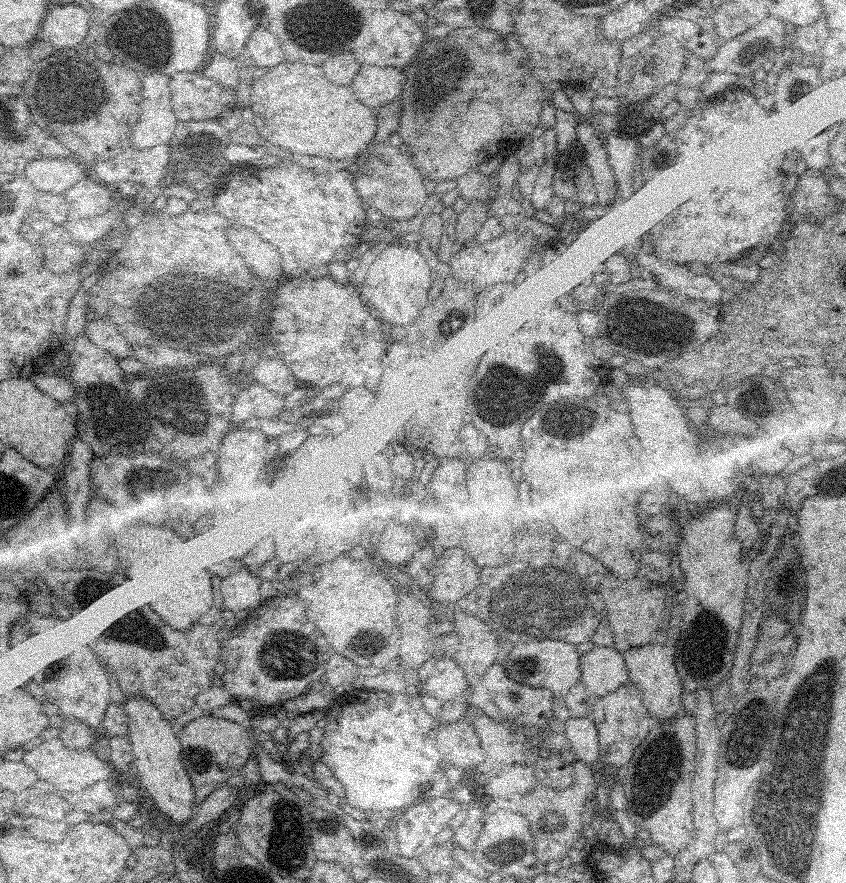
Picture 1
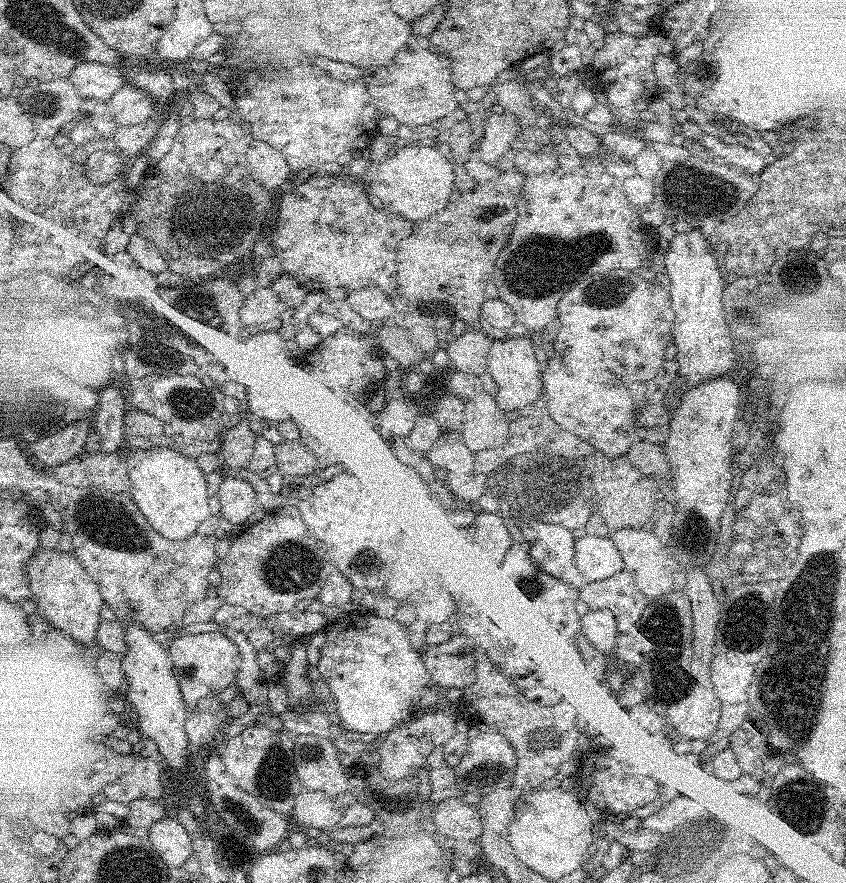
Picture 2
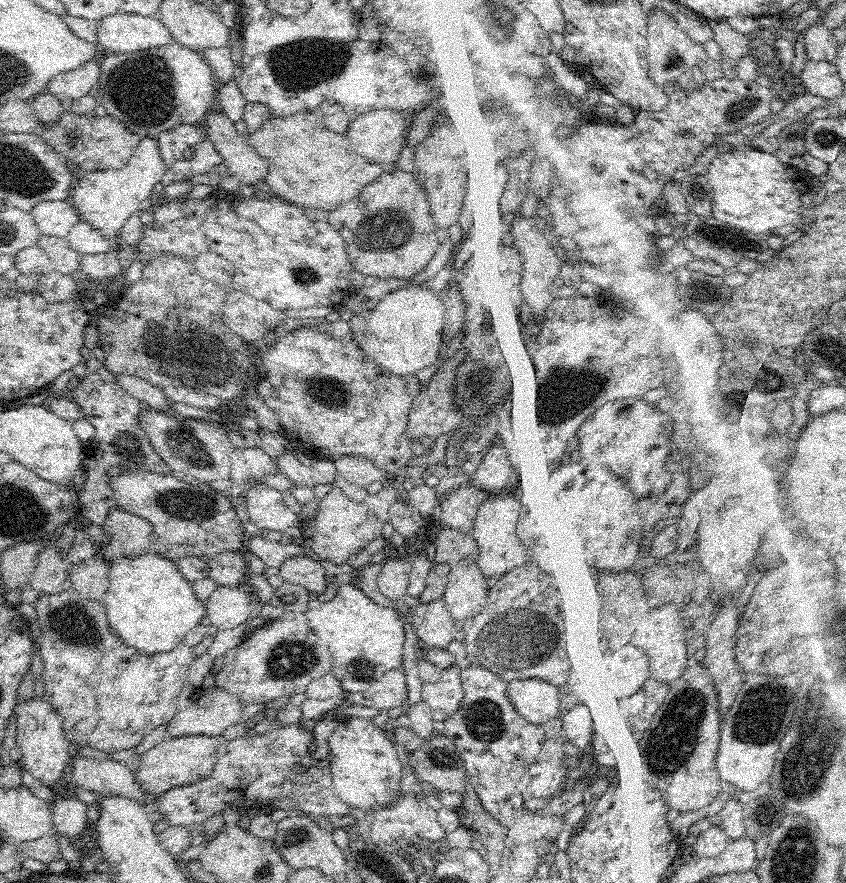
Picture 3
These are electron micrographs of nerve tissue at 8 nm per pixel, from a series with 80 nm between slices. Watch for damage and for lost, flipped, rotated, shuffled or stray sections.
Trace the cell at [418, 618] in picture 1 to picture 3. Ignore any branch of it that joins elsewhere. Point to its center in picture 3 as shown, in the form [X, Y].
[387, 691]

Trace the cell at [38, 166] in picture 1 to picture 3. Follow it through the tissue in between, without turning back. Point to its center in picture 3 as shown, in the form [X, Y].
[55, 217]

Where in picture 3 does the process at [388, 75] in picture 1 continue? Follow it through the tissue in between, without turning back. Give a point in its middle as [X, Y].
[380, 135]

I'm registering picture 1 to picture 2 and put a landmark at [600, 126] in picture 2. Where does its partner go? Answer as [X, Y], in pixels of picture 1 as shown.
[553, 228]

